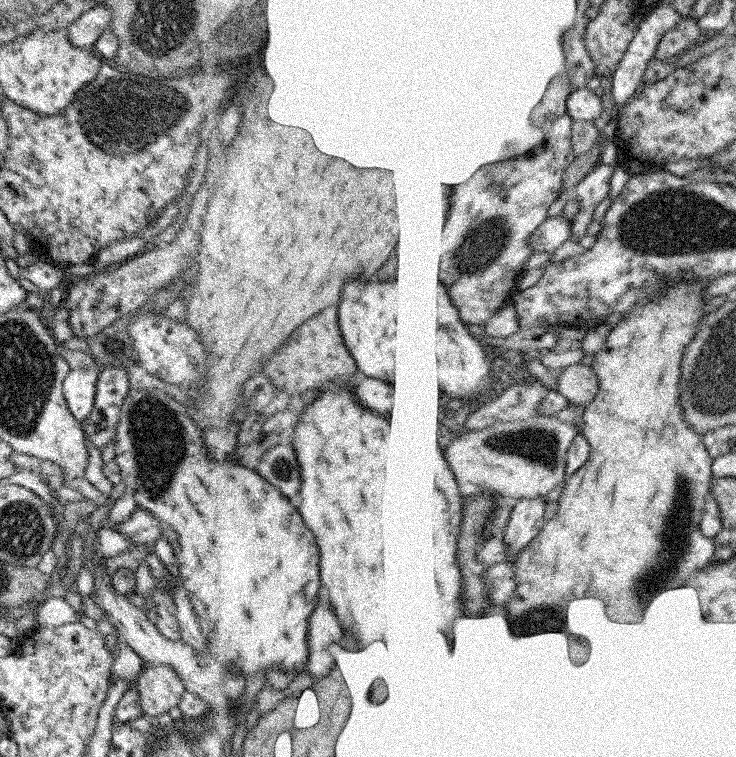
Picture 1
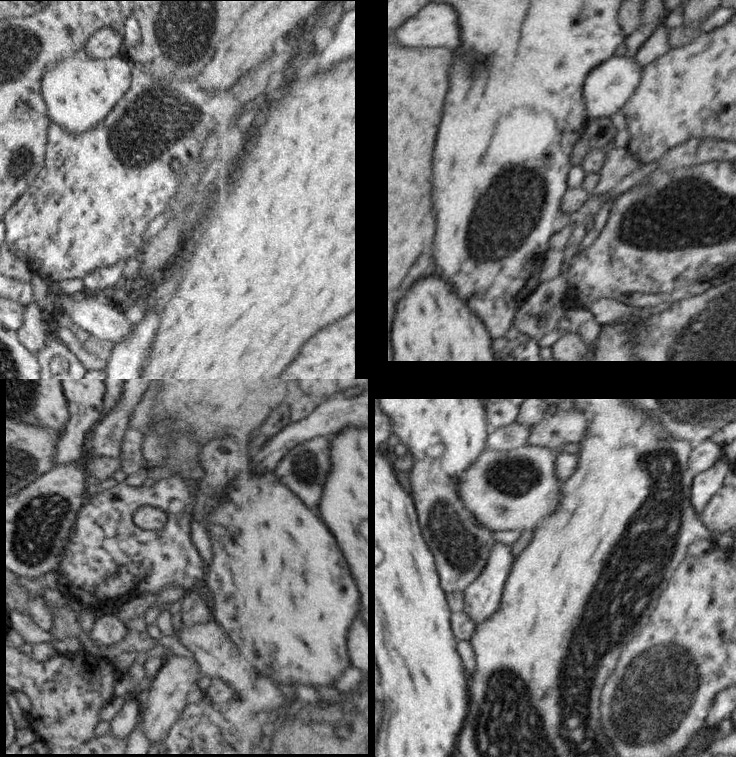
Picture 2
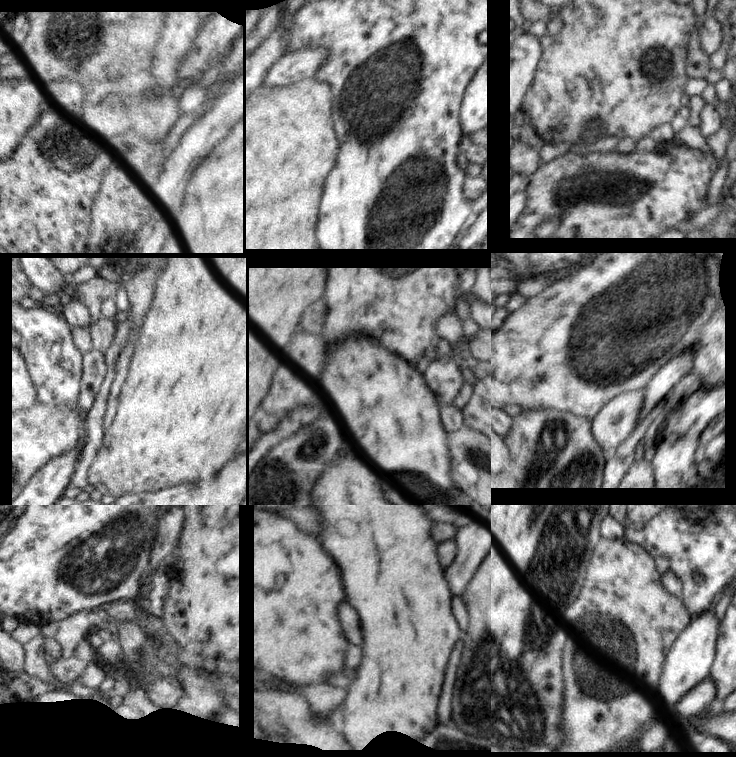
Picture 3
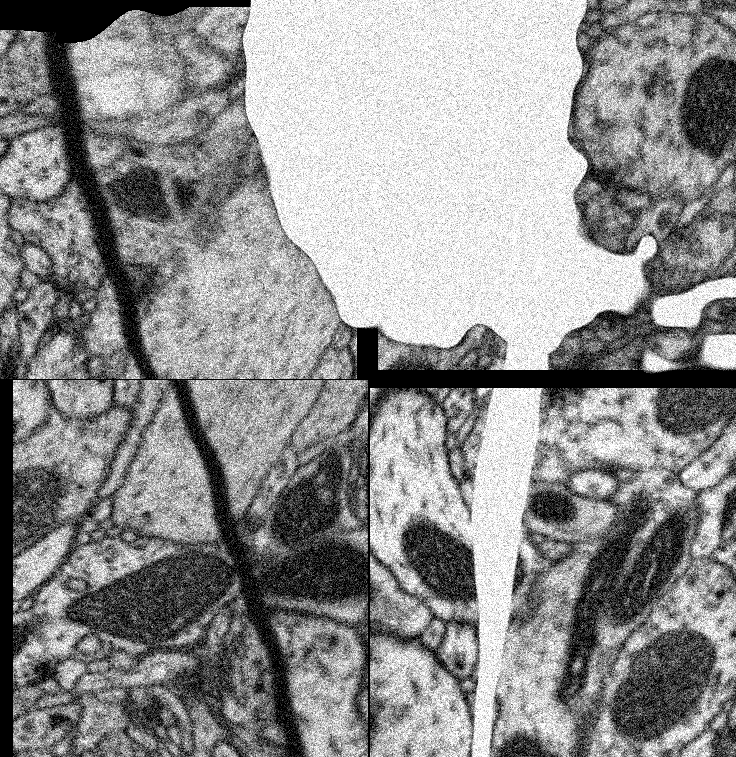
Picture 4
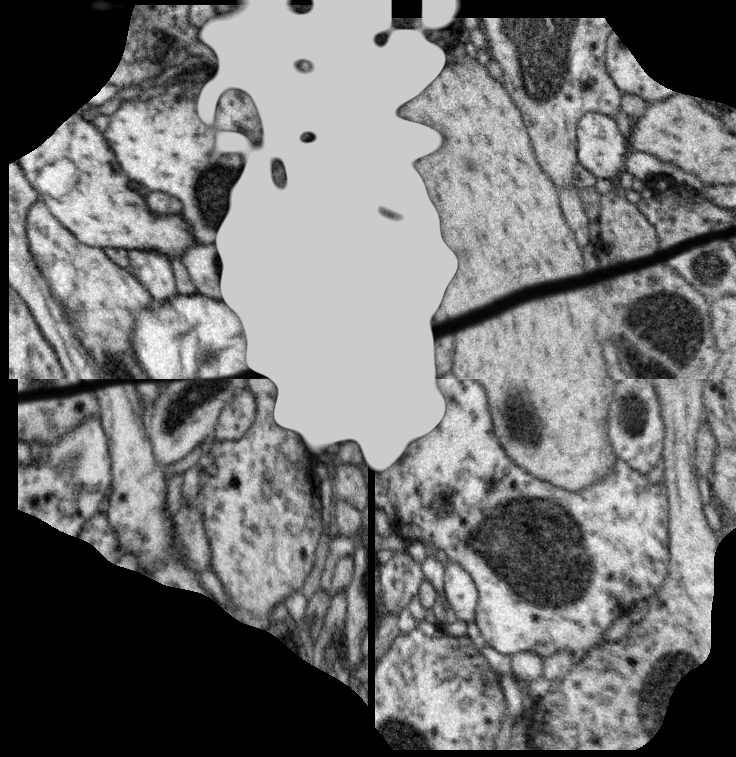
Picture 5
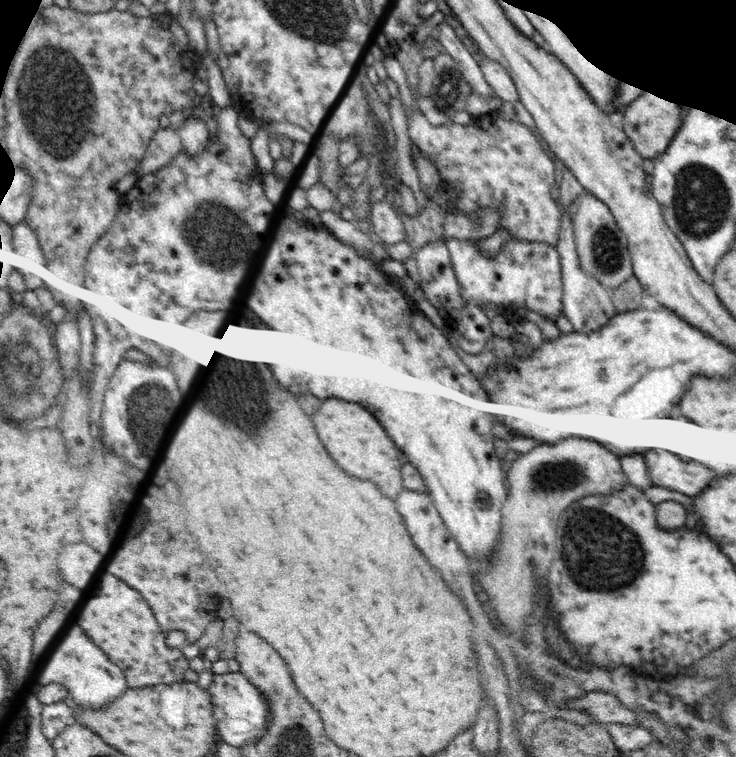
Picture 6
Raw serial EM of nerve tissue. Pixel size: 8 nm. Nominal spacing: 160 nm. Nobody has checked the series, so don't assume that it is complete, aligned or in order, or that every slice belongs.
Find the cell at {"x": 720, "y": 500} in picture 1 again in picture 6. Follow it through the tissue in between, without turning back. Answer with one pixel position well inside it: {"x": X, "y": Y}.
{"x": 653, "y": 119}

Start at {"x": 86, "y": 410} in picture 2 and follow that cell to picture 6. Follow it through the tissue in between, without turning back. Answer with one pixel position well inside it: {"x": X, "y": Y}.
{"x": 241, "y": 709}

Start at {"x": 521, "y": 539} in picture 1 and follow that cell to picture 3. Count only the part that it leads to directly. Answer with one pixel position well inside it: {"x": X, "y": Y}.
{"x": 475, "y": 543}

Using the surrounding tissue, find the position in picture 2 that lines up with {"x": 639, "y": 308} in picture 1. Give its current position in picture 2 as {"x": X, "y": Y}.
{"x": 632, "y": 292}

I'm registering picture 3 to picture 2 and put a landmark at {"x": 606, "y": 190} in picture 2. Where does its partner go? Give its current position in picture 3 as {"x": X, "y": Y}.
{"x": 521, "y": 167}

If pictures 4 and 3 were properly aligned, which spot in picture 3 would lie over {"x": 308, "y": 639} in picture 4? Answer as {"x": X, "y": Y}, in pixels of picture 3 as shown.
{"x": 309, "y": 567}

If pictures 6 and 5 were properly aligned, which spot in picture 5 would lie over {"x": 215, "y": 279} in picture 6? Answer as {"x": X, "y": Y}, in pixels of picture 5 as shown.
{"x": 544, "y": 511}

